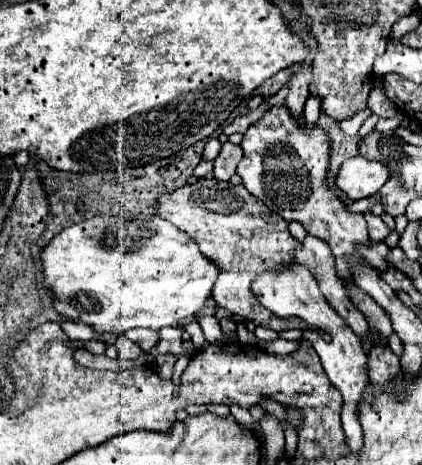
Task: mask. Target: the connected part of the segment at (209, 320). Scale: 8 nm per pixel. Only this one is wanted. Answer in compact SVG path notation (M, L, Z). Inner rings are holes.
M200 317L198 321L200 321L200 325L202 325L202 331L204 331L208 343L220 343L220 341L222 341L224 333L222 333L220 323L218 323L216 317Z

